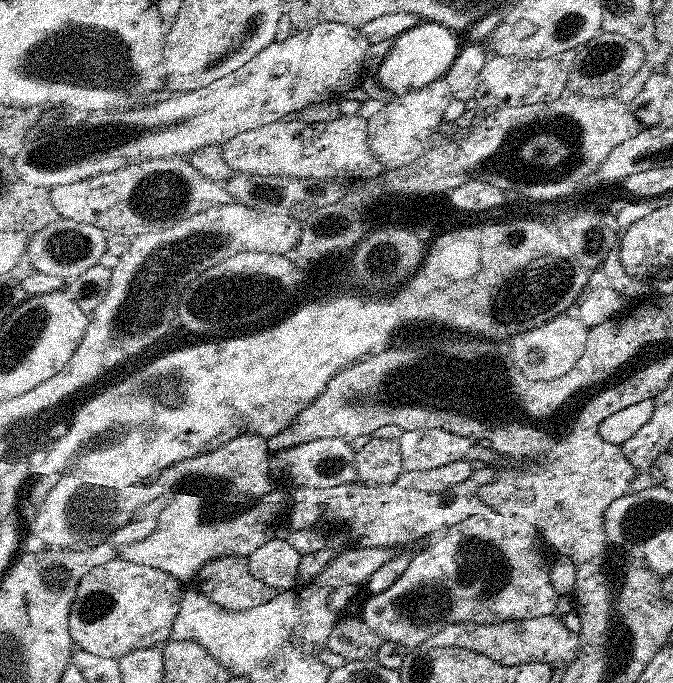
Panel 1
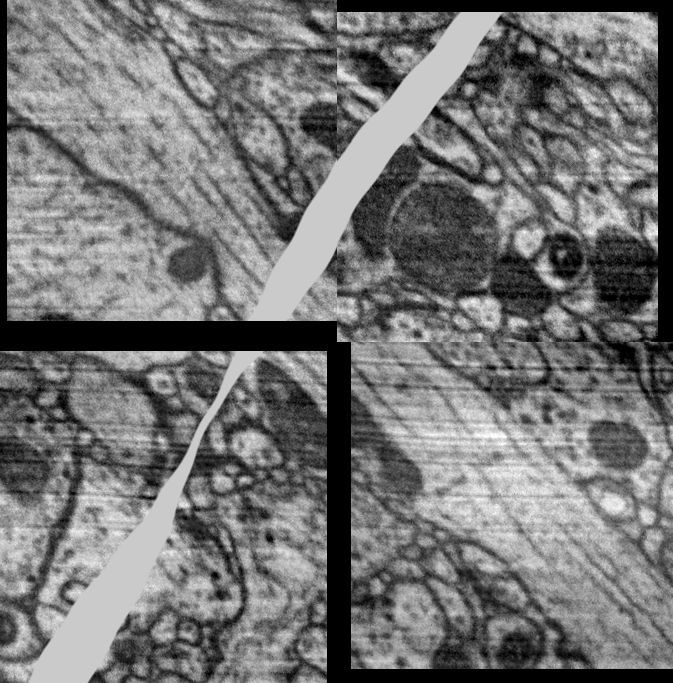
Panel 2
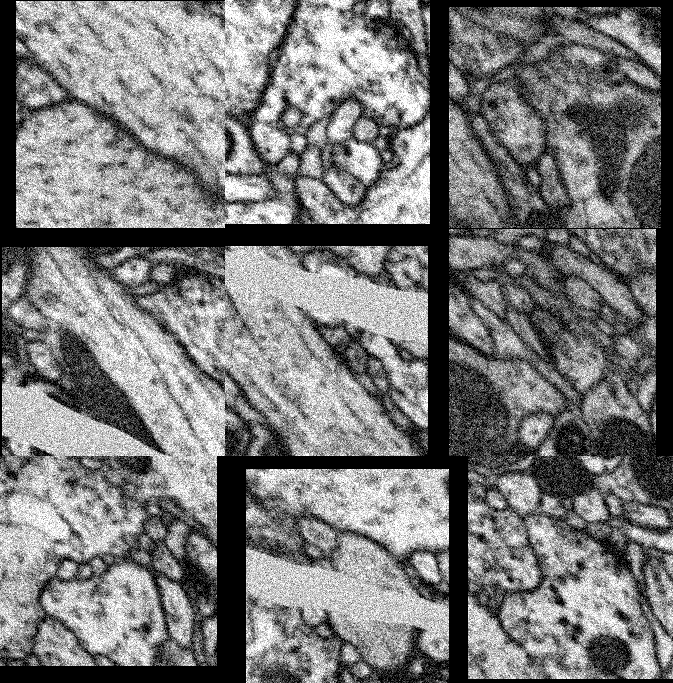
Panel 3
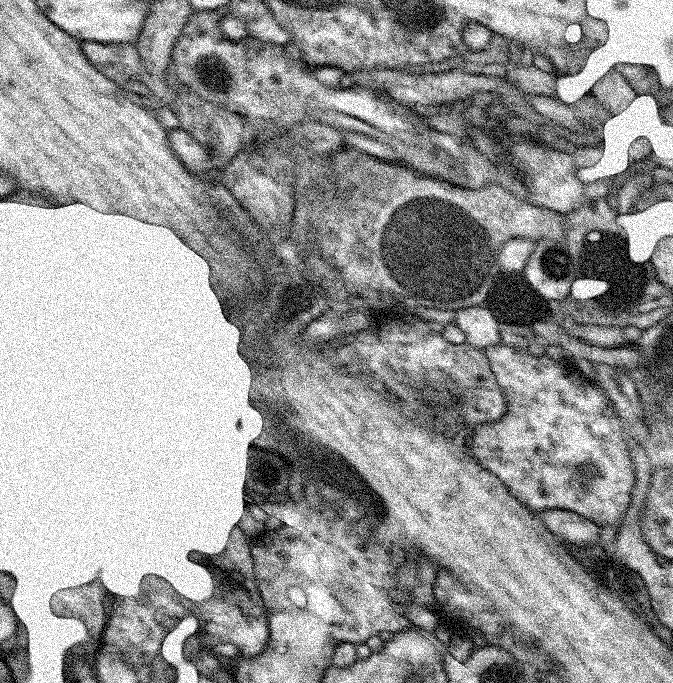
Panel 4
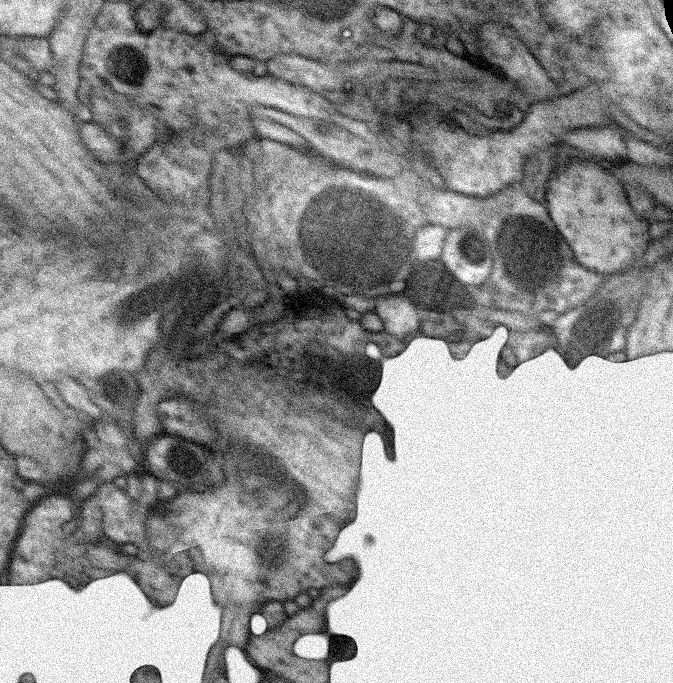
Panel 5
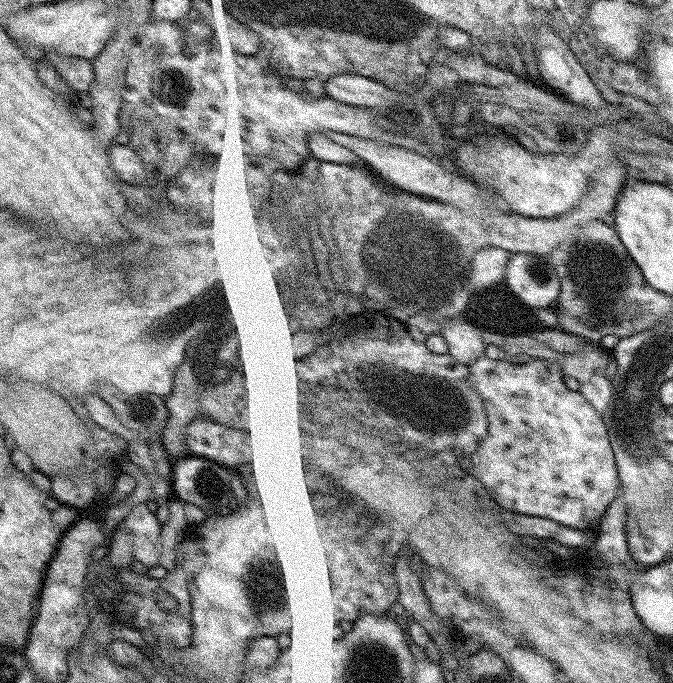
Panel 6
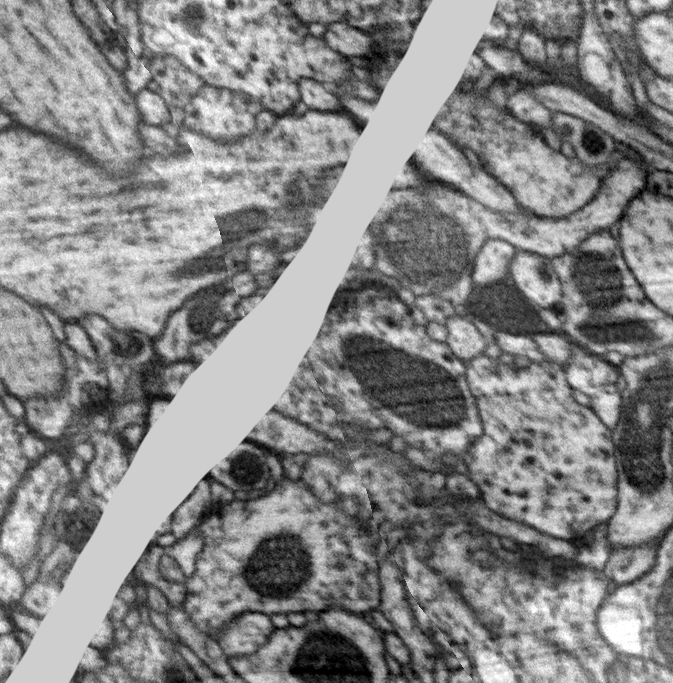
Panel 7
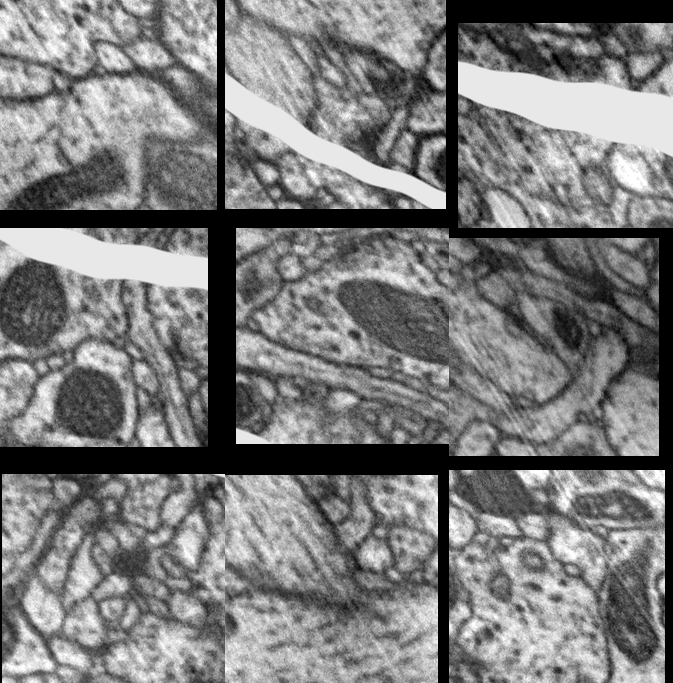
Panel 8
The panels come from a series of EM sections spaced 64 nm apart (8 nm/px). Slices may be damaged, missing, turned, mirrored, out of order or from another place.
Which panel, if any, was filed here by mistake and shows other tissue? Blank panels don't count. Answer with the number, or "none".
1

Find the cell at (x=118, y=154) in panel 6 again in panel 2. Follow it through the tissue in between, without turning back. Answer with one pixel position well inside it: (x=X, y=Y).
(x=197, y=80)

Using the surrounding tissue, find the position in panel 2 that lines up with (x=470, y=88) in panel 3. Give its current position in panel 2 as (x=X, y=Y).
(x=214, y=91)

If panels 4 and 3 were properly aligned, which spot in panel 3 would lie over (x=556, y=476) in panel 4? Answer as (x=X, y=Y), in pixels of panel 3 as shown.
(x=580, y=652)

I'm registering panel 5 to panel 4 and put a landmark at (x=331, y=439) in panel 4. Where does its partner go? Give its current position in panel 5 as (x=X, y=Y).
(x=252, y=429)

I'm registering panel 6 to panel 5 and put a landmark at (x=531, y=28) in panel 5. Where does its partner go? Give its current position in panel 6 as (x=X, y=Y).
(x=588, y=52)

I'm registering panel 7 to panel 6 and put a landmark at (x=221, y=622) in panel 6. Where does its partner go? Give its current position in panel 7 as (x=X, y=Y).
(x=218, y=593)

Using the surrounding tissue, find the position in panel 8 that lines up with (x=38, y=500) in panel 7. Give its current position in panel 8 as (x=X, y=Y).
(x=73, y=538)

